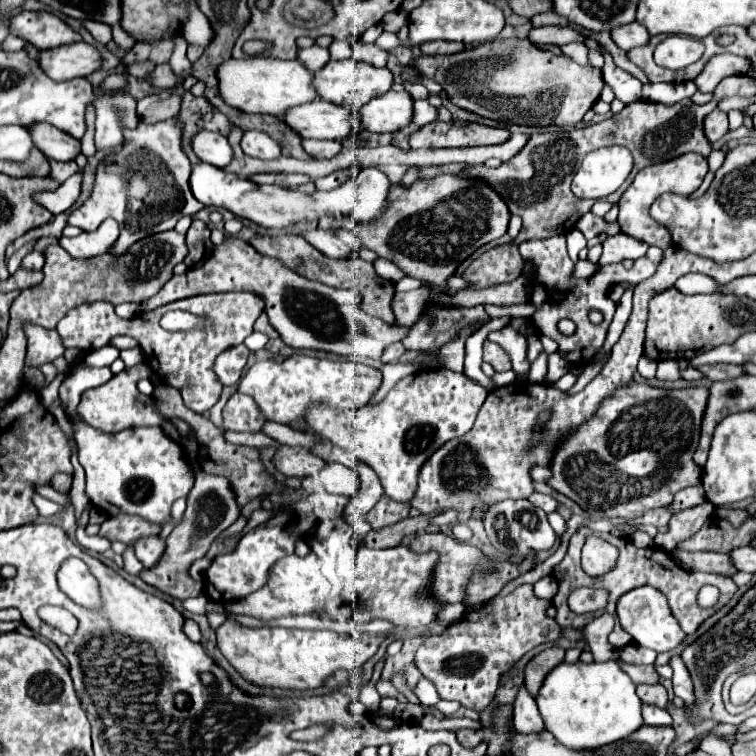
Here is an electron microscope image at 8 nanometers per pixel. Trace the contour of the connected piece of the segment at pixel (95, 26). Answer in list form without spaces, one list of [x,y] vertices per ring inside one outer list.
[[[84,20],[84,26],[90,30],[94,40],[98,40],[102,44],[108,44],[112,40],[112,28],[108,24],[94,22],[94,20]]]

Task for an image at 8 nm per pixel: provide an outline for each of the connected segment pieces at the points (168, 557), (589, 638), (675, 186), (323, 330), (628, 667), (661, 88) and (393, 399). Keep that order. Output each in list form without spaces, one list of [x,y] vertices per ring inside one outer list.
[[[204,470],[196,472],[196,482],[194,488],[188,496],[188,508],[184,512],[184,520],[180,526],[176,526],[172,530],[172,534],[166,540],[166,552],[164,558],[160,562],[160,566],[152,568],[152,570],[142,570],[140,578],[162,590],[164,594],[184,600],[190,596],[200,596],[204,594],[204,584],[202,582],[194,582],[188,576],[188,568],[192,566],[194,560],[206,556],[210,544],[214,542],[214,538],[226,530],[230,524],[234,524],[242,512],[242,506],[236,502],[236,492],[232,490],[232,484],[226,476],[216,476],[216,474],[208,474]]]
[[[604,612],[600,618],[592,620],[582,628],[582,640],[590,646],[596,662],[606,662],[612,658],[620,660],[618,650],[612,650],[612,646],[608,644],[608,634],[612,632],[612,628],[614,628],[614,618],[608,612]]]
[[[684,154],[680,158],[642,168],[636,174],[634,182],[630,184],[630,188],[622,194],[622,198],[618,202],[618,208],[620,208],[620,214],[618,214],[620,230],[624,234],[632,236],[632,238],[638,238],[638,240],[650,244],[650,246],[658,246],[658,248],[666,250],[670,246],[670,234],[668,234],[668,230],[664,226],[660,226],[648,214],[650,204],[664,192],[672,192],[672,194],[678,194],[678,196],[690,196],[694,190],[698,190],[698,186],[702,184],[706,172],[708,172],[708,162],[706,162],[706,158],[700,158],[698,154]]]
[[[226,236],[224,244],[220,248],[214,248],[204,266],[172,276],[156,296],[142,302],[142,312],[150,312],[158,306],[198,294],[232,290],[258,294],[266,302],[270,324],[292,348],[316,348],[354,358],[382,358],[384,350],[390,344],[402,342],[410,332],[408,326],[396,328],[380,318],[362,312],[362,298],[356,290],[336,290],[320,282],[300,278],[296,272],[282,266],[282,262],[276,262],[274,258],[264,258],[250,244],[238,240],[236,236]]]
[[[622,660],[620,666],[622,670],[626,670],[626,674],[630,674],[634,684],[660,684],[660,676],[654,666],[632,666],[632,664],[624,664]]]
[[[646,82],[642,86],[642,96],[646,100],[656,100],[656,102],[678,102],[686,98],[686,94],[696,94],[696,84],[694,82],[670,82],[670,84],[652,84]]]
[[[424,370],[402,378],[378,406],[338,412],[326,406],[308,410],[308,426],[332,444],[352,452],[380,476],[384,494],[394,502],[410,504],[424,462],[450,438],[466,434],[484,404],[486,390],[452,370]]]

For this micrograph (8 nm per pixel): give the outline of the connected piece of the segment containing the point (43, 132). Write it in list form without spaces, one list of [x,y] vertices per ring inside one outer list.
[[[30,126],[36,148],[48,158],[58,162],[70,162],[80,154],[80,140],[56,130],[54,126]]]

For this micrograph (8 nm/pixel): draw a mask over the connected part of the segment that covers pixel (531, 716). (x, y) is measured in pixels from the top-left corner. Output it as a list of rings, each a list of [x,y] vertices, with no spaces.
[[[526,688],[518,692],[514,702],[514,726],[522,734],[540,734],[544,730],[544,722],[538,712],[536,700],[528,694]]]

